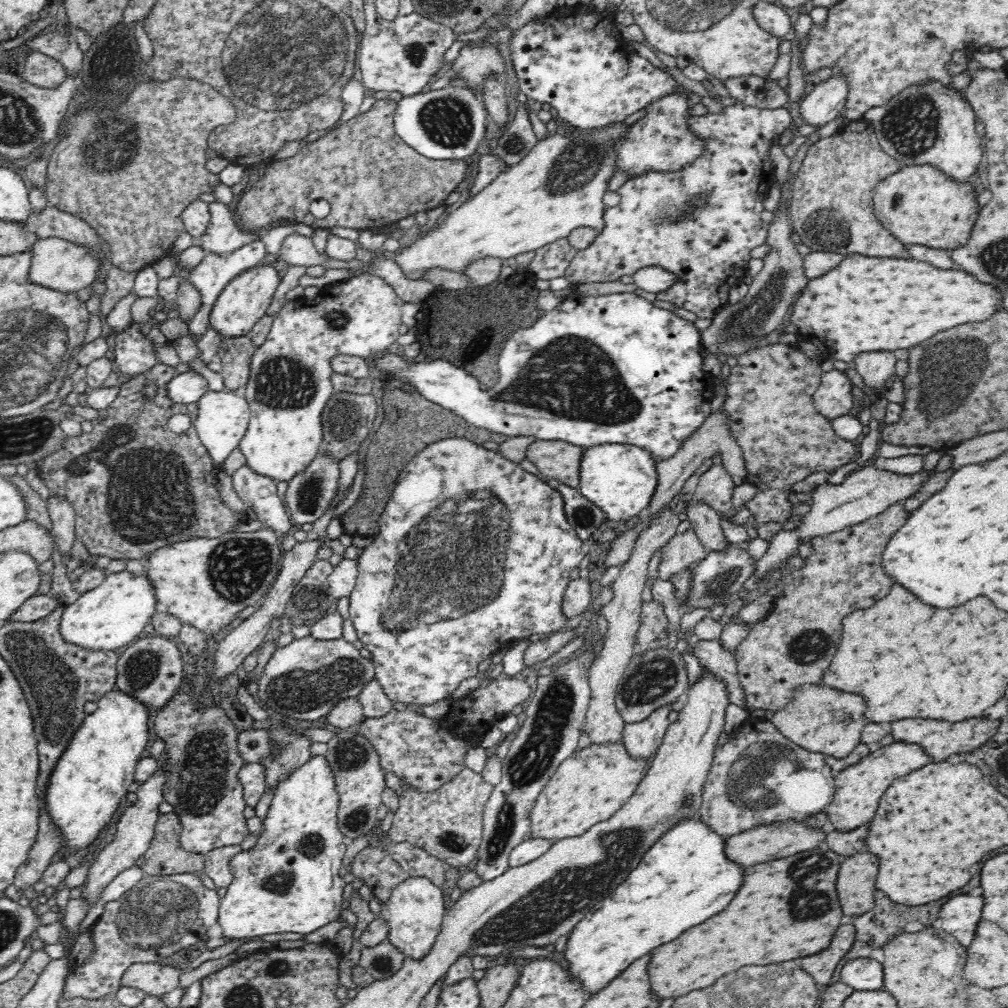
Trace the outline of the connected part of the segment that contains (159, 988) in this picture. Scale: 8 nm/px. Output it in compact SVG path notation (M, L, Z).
M154 962L137 963L126 970L120 986L138 988L148 996L160 997L178 987L183 972Z

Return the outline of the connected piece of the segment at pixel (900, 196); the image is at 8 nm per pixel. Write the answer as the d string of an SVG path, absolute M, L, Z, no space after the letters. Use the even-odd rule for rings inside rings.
M934 165L902 166L898 172L886 177L874 187L873 214L904 244L922 244L930 248L948 250L948 248L964 246L968 242L980 210L977 196L978 193L972 189L969 181L954 182L952 177L948 177Z

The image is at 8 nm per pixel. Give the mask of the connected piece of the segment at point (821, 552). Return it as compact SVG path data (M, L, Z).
M901 501L883 511L874 518L848 526L844 530L824 537L814 537L811 540L813 555L805 558L804 566L792 570L780 581L781 595L773 600L772 610L764 620L752 624L751 631L740 641L733 657L738 684L742 684L746 695L747 710L764 709L776 712L791 701L796 685L822 684L823 674L840 644L842 618L854 610L870 608L890 594L894 579L884 571L882 554L894 532L906 524L911 513L904 509Z

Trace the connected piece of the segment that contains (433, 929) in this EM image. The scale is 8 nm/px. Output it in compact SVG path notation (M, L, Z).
M410 877L391 892L380 914L389 926L389 942L396 946L406 958L422 960L432 950L440 935L445 910L444 894L438 885L426 877Z

